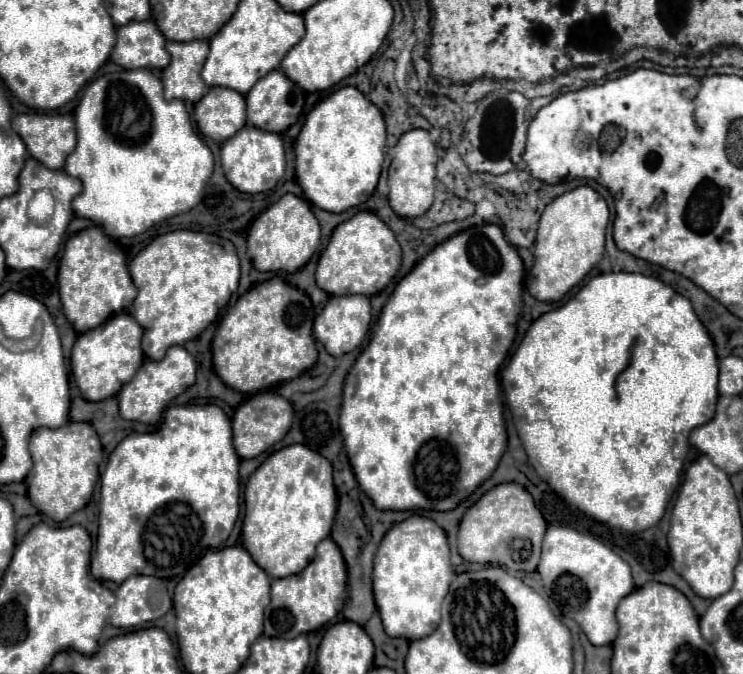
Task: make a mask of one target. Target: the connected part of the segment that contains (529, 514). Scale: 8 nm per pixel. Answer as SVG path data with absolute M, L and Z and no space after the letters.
M499 484L481 496L463 516L457 536L459 554L467 562L499 564L511 570L533 572L539 564L545 520L537 510L531 494L519 484Z

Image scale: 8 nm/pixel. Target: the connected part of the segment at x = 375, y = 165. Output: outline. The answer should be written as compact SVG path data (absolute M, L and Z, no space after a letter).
M345 86L329 94L323 102L319 102L311 110L295 142L295 174L307 200L317 208L335 214L367 202L379 182L381 164L385 158L385 140L387 140L387 132L385 132L383 114L357 88Z

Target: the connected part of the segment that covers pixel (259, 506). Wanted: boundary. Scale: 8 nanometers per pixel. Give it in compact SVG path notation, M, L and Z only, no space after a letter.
M303 444L271 454L245 484L241 544L271 578L297 574L315 558L317 544L329 536L337 512L333 468L327 458Z

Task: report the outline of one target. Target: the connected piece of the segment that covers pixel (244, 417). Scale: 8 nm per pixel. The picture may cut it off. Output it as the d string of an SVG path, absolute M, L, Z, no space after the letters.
M261 392L243 402L233 416L233 446L241 460L255 458L269 450L273 444L283 440L283 436L289 432L293 424L293 406L287 398L273 394L273 392Z

